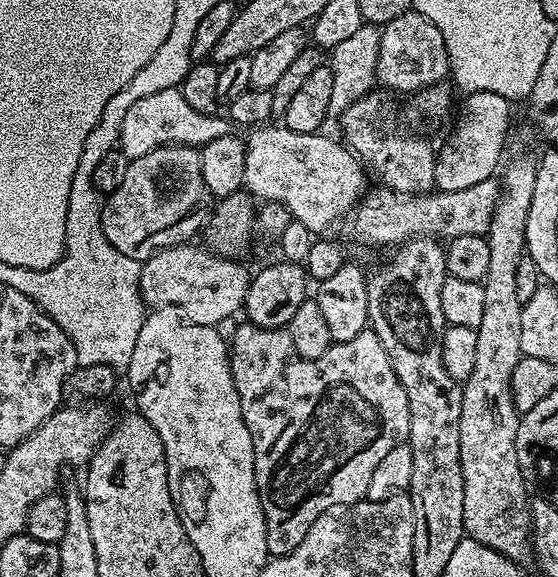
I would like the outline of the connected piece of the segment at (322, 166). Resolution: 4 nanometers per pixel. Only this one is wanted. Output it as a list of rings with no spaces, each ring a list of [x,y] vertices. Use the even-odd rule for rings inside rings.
[[[265,124],[252,131],[245,143],[245,185],[244,189],[252,194],[254,199],[262,203],[278,202],[289,209],[290,215],[296,221],[307,224],[314,235],[321,236],[326,233],[332,222],[348,215],[356,207],[367,190],[367,171],[361,165],[360,158],[348,146],[328,138],[325,132],[316,134],[300,134],[291,132],[283,124]]]

